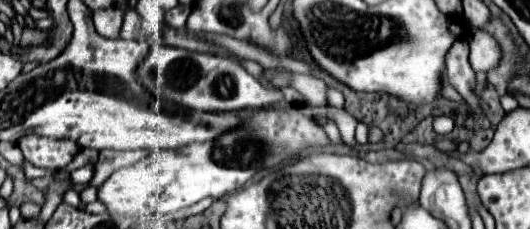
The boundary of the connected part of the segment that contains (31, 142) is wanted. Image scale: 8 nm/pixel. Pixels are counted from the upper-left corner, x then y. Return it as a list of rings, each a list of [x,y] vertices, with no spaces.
[[[25,136],[19,140],[19,148],[29,164],[48,170],[62,170],[79,152],[79,146],[71,140],[51,140],[43,136]]]

